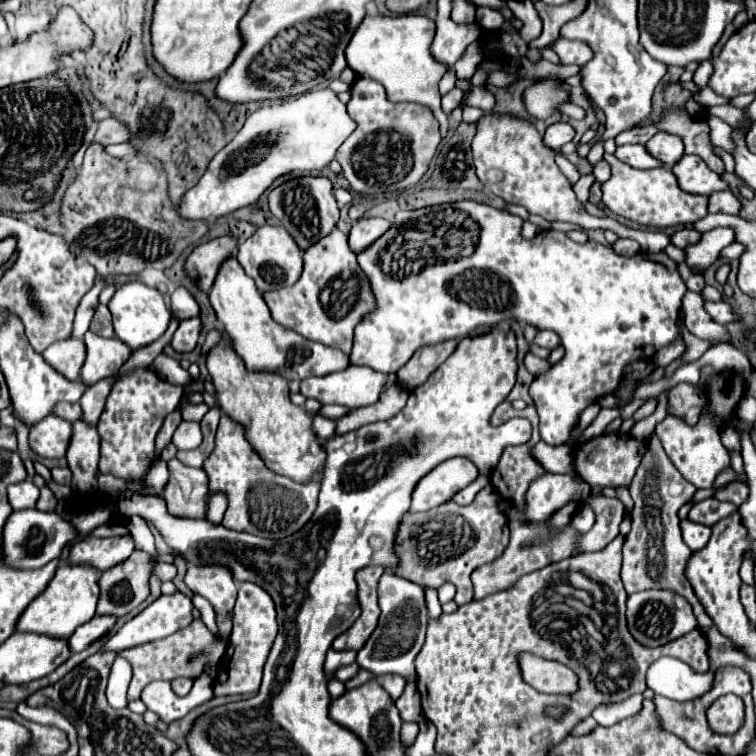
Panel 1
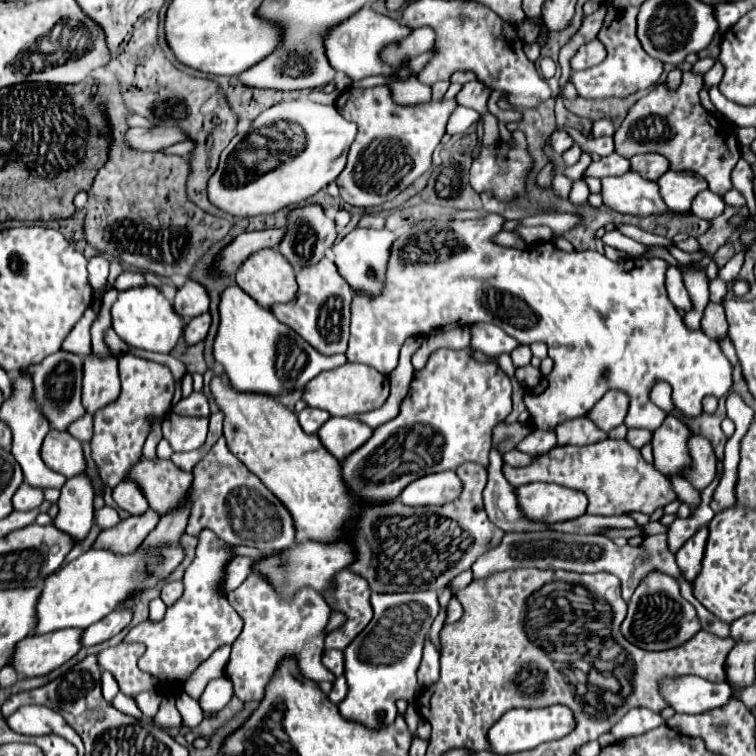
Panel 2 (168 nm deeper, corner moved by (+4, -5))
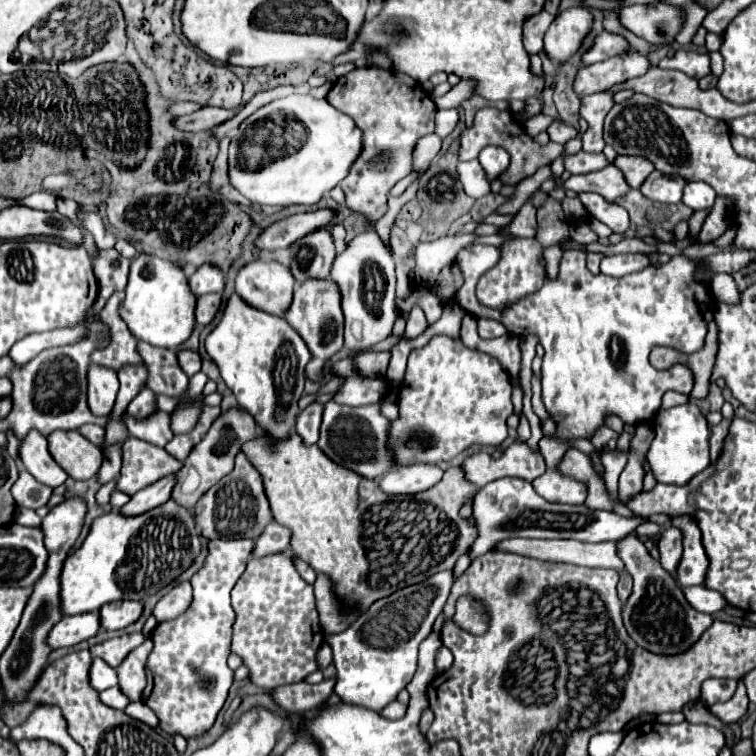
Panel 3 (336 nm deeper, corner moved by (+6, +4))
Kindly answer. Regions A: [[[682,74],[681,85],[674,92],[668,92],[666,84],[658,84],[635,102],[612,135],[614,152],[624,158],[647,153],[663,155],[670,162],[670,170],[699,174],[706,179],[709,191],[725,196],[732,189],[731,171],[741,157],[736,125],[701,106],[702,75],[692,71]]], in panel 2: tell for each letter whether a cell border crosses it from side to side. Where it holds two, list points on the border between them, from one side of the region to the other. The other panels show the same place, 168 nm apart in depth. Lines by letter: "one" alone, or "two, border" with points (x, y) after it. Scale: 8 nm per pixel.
A: one

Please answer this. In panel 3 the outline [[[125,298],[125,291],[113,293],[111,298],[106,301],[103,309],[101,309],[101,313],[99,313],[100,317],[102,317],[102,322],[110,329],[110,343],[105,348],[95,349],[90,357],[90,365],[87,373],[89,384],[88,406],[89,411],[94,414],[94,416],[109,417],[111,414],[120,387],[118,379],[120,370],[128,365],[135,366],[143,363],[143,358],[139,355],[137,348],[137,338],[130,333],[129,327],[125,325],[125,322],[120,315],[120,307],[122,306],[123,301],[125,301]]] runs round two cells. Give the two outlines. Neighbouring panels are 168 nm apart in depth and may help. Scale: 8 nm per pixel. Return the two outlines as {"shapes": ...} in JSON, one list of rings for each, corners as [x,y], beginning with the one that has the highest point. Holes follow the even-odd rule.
{"shapes":[[[[125,291],[115,292],[101,309],[99,315],[102,322],[110,329],[110,343],[105,348],[95,349],[90,357],[90,363],[105,366],[116,373],[120,373],[125,366],[143,363],[137,348],[137,338],[130,333],[120,315],[120,307],[125,298]]],[[[90,363],[87,379],[89,411],[94,416],[109,417],[120,387],[118,373],[105,366]]]]}

